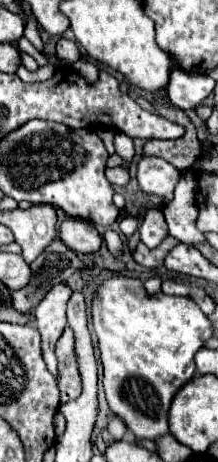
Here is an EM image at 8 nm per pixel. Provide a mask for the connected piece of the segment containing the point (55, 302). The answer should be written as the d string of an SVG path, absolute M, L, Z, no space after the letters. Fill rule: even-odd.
M65 284L53 286L49 294L41 300L41 306L35 310L35 324L41 332L41 348L43 348L43 358L51 374L57 374L57 358L55 358L55 344L61 338L67 318L65 318L65 308L67 300L71 298L71 288Z

